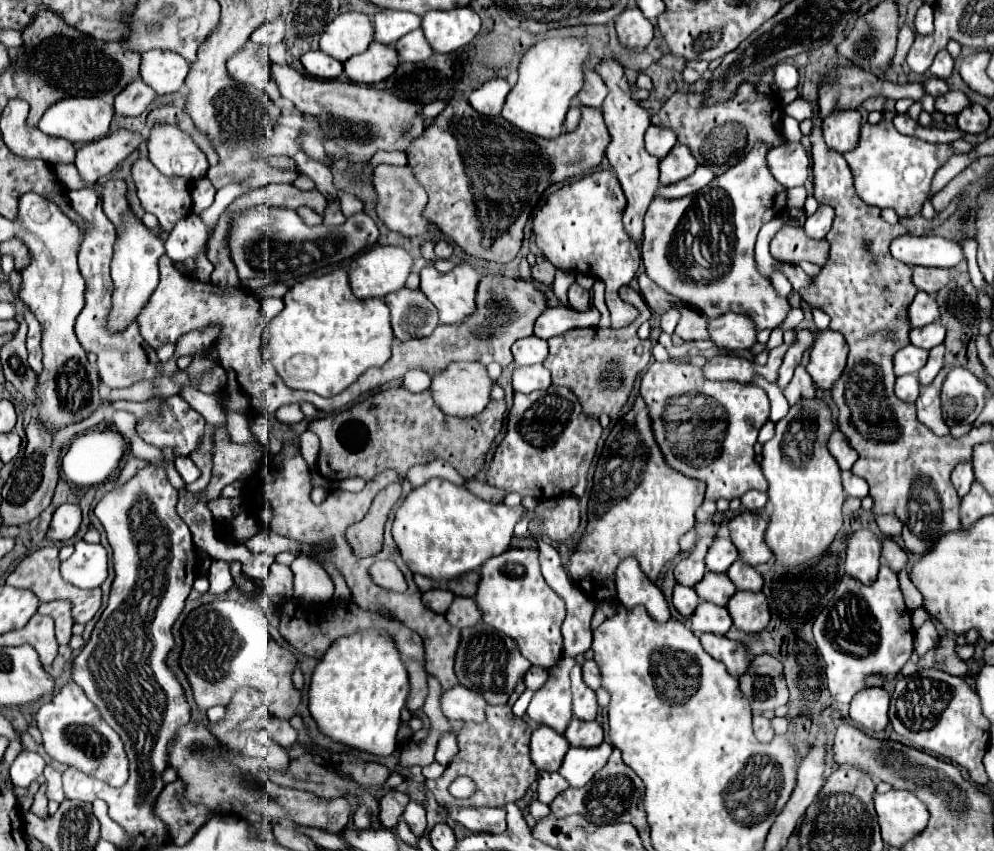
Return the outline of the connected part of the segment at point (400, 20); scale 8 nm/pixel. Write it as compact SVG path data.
M378 11L372 17L372 25L374 25L374 39L378 43L396 43L400 37L404 37L406 33L418 29L422 23L422 19L414 13L406 13L406 11Z

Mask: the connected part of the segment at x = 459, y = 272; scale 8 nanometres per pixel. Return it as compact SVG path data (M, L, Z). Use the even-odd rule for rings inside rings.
M462 261L446 275L440 275L434 267L424 267L420 277L420 289L436 305L440 323L460 323L474 313L480 275L470 263Z

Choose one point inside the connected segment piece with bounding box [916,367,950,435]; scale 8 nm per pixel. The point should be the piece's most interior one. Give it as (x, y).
(928, 404)

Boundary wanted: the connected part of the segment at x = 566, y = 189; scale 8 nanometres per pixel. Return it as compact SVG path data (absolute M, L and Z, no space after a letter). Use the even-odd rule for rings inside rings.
M610 169L596 171L554 191L534 215L532 225L538 249L556 269L582 273L606 283L606 303L614 329L626 327L626 323L632 323L638 313L618 297L618 289L628 285L640 267L640 251L630 243L622 222L626 203L614 172Z

